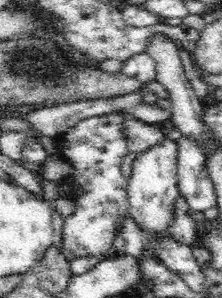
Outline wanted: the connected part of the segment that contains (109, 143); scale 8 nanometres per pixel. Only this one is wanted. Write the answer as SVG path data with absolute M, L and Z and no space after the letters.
M114 112L79 121L54 138L58 155L73 166L73 175L63 180L77 184L82 194L75 200L75 211L64 218L61 229L61 253L69 260L98 257L101 260L121 257L113 250L119 235L117 221L128 215L128 179L123 176L121 165L129 148L123 130L127 113Z

